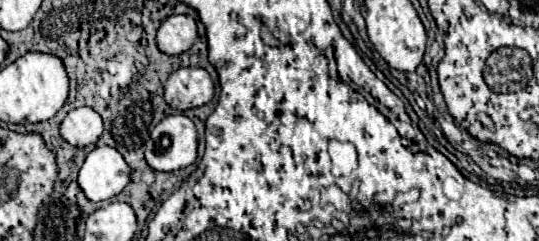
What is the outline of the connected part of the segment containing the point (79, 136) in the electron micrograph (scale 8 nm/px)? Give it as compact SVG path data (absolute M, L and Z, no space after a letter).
M79 107L69 111L61 123L61 137L69 145L79 149L87 147L89 143L97 143L101 133L103 133L103 121L89 107Z

